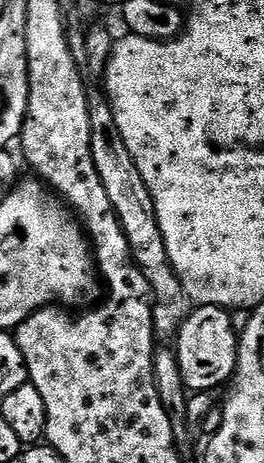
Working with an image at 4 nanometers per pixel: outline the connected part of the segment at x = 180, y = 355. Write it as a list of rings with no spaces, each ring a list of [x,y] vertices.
[[[200,305],[192,308],[179,329],[173,348],[181,367],[183,384],[192,394],[210,394],[218,385],[226,386],[234,378],[239,362],[240,334],[231,317],[232,314],[219,305]]]

